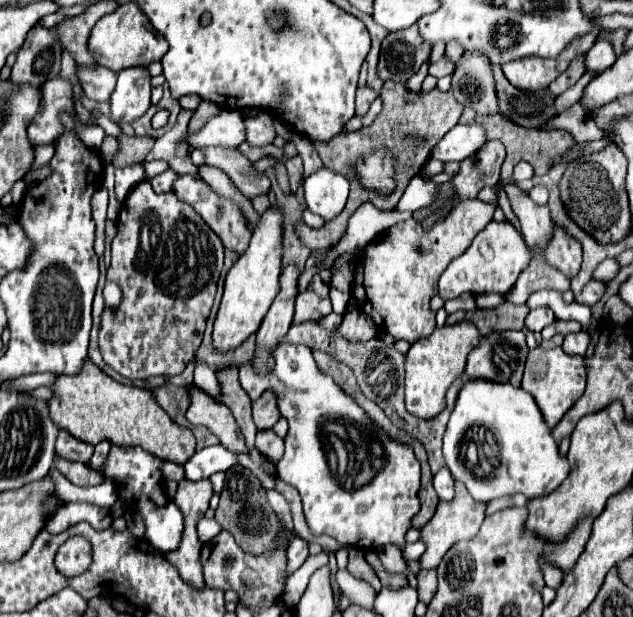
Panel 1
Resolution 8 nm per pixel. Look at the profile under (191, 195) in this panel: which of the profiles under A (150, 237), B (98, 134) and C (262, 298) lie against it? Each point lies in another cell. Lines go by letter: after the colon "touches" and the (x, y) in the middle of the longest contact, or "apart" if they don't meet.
A: touches (200, 217)
B: apart
C: touches (248, 244)

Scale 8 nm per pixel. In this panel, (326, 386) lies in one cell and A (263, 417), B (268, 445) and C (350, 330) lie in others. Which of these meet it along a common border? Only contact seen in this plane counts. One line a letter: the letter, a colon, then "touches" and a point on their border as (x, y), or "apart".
A: touches (275, 398)
B: touches (283, 450)
C: apart

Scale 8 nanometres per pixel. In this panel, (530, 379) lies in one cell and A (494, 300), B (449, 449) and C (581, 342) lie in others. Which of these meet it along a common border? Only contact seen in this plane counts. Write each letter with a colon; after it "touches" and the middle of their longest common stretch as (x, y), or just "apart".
A: apart
B: touches (537, 406)
C: touches (570, 353)

